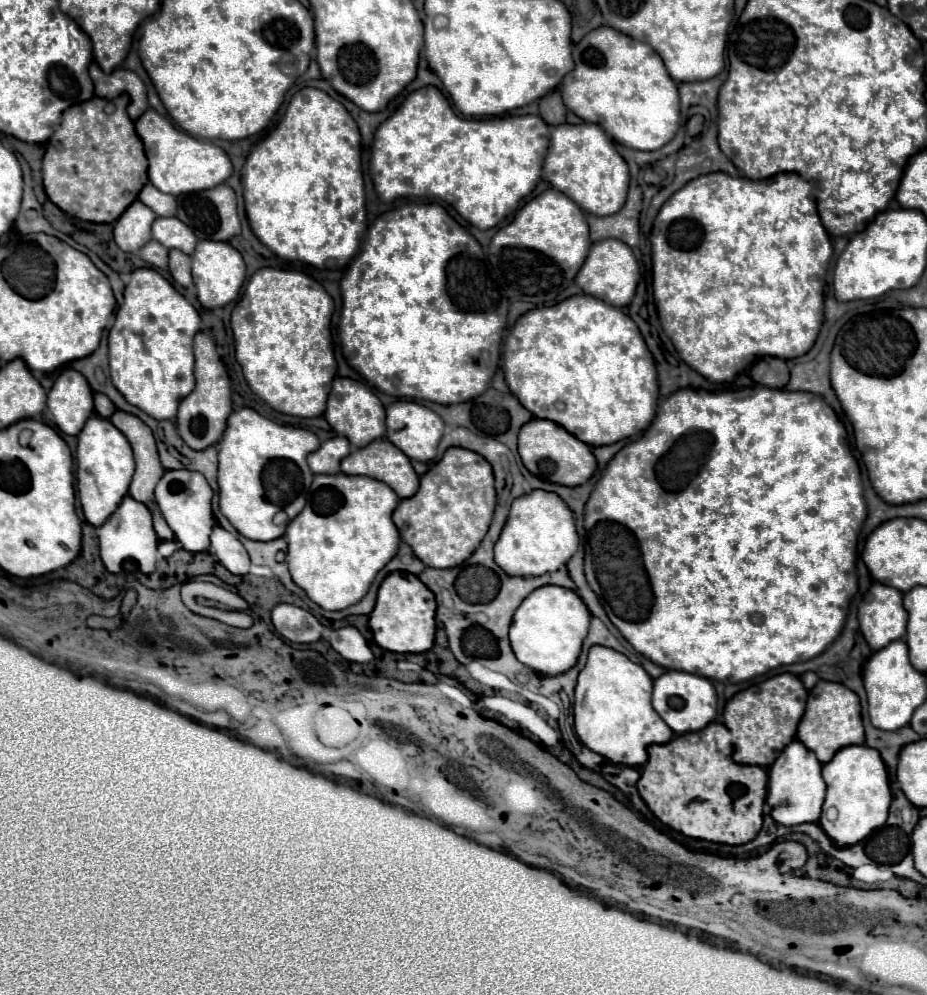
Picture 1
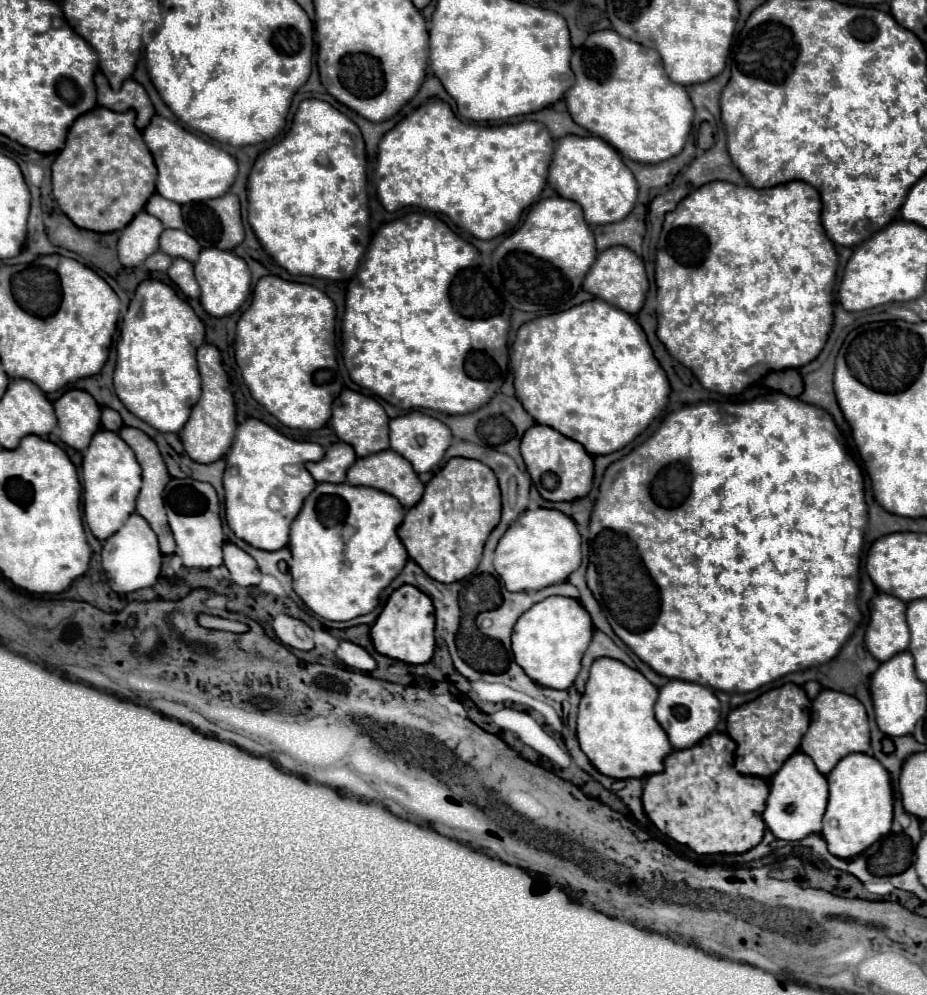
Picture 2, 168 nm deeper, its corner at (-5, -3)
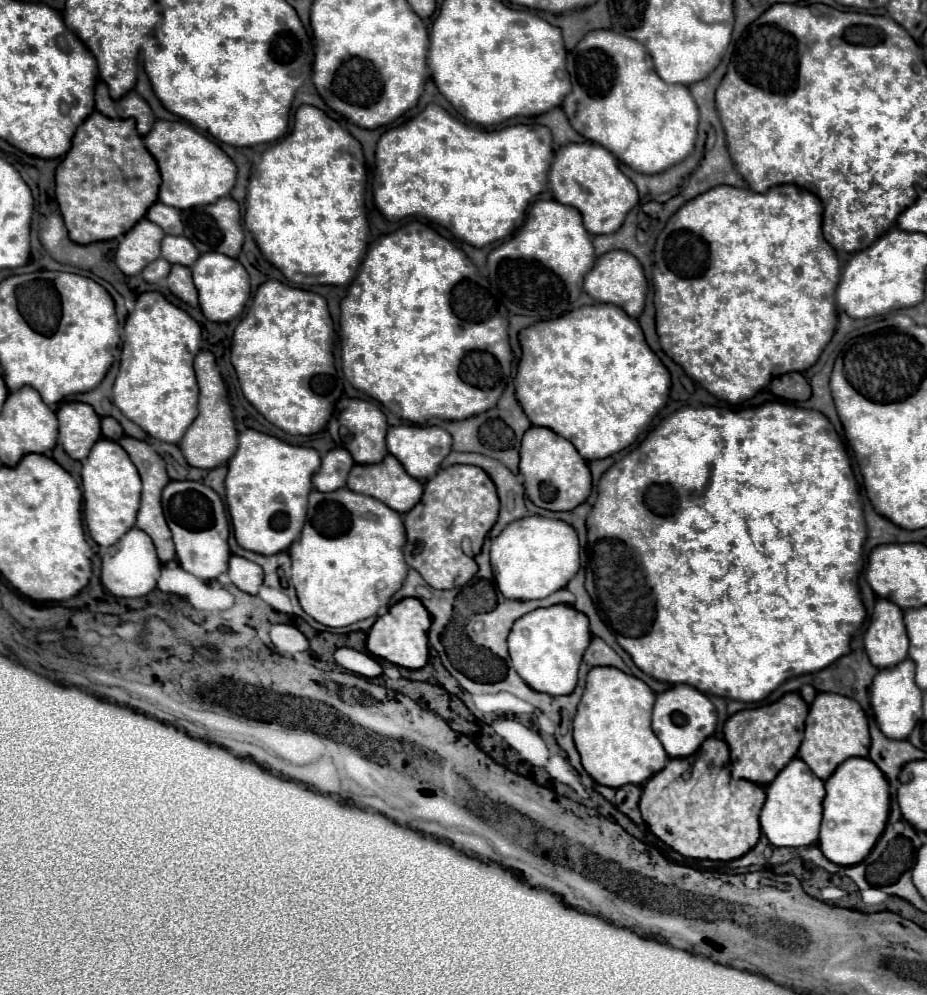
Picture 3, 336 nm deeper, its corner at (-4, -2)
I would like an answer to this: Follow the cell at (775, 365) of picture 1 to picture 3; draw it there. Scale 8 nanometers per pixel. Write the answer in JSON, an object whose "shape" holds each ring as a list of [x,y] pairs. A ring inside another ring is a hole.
{"shape":[[[791,372],[775,378],[771,382],[771,392],[777,398],[789,402],[805,402],[811,398],[811,386],[801,372]]]}

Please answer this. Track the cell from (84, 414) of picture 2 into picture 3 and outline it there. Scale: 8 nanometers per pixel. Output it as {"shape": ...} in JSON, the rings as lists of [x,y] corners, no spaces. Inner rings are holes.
{"shape":[[[65,402],[56,411],[59,429],[58,444],[73,460],[89,456],[93,444],[101,438],[101,420],[89,404]]]}

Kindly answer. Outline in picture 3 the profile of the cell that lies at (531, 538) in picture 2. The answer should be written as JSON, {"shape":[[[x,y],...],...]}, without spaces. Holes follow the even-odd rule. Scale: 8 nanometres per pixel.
{"shape":[[[543,516],[511,522],[491,544],[491,568],[499,592],[509,600],[539,600],[567,586],[579,570],[579,540],[573,526]]]}

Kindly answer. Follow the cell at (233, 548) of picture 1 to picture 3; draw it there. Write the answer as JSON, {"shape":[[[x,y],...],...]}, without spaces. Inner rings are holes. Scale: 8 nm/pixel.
{"shape":[[[231,556],[229,578],[239,590],[255,596],[259,592],[259,586],[263,584],[263,570],[255,562],[243,560],[239,556]]]}

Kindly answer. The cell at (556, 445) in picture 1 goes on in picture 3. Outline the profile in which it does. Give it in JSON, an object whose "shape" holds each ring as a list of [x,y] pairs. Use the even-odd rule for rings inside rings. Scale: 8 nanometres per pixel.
{"shape":[[[531,426],[525,432],[521,442],[519,472],[525,478],[523,484],[529,500],[545,510],[573,510],[575,506],[583,504],[591,492],[591,472],[587,462],[579,456],[579,452],[575,452],[575,446],[569,440],[549,428]]]}

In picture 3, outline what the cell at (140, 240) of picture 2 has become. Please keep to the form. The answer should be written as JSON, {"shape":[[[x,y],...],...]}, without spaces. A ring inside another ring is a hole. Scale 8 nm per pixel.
{"shape":[[[147,218],[139,220],[139,224],[135,224],[135,228],[125,234],[117,248],[115,262],[119,270],[127,276],[139,274],[149,262],[159,258],[163,236],[165,232],[157,224],[151,224]]]}

